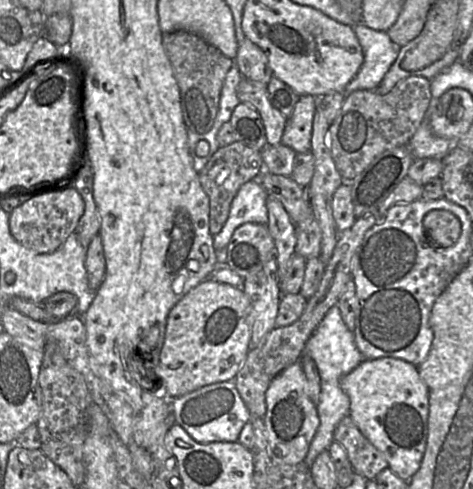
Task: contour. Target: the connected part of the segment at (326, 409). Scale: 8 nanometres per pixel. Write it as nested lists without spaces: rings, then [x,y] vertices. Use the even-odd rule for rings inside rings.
[[[337,305],[328,311],[312,333],[306,342],[303,356],[308,356],[315,362],[320,376],[320,396],[317,404],[319,427],[304,459],[305,464],[310,467],[321,452],[328,450],[334,441],[335,428],[349,414],[350,400],[342,390],[340,380],[363,360],[363,356],[355,343],[354,332],[349,330],[344,323]]]

